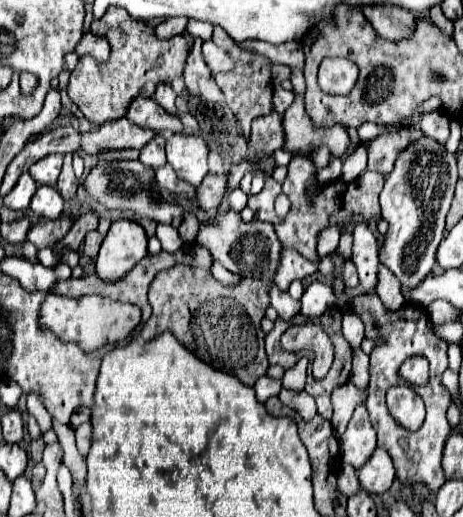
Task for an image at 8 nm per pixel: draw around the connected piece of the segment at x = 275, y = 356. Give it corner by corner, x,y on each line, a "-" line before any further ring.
298,315
288,323
284,319
278,319
276,321
276,329
272,329
268,335
266,335
266,353
268,353
268,359
270,359
270,365
280,365
284,369
290,369
294,367
294,363
298,361
298,355
294,353
288,353
280,347
280,337
282,333
292,325
296,323
298,325

